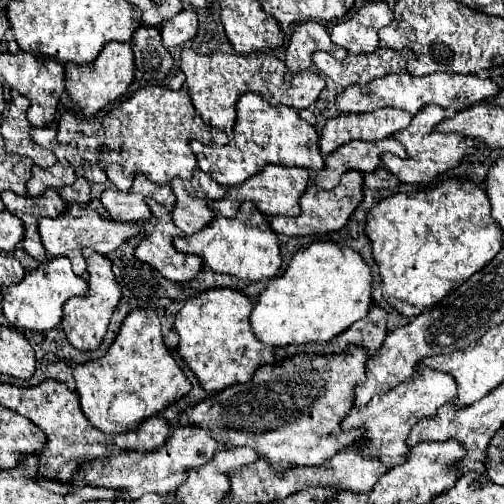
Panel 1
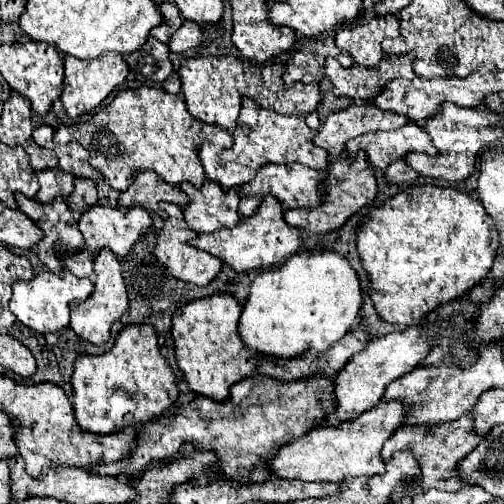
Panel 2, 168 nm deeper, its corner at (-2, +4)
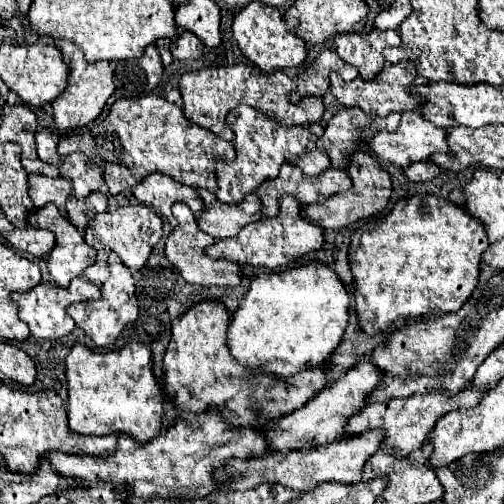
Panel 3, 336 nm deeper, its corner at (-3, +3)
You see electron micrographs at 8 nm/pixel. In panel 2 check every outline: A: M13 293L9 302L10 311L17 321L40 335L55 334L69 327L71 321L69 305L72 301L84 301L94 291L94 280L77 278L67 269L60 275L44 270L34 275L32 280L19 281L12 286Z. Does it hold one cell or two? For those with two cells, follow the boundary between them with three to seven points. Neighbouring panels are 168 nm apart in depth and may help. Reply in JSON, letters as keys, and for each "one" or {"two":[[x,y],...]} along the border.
{"A":"one"}

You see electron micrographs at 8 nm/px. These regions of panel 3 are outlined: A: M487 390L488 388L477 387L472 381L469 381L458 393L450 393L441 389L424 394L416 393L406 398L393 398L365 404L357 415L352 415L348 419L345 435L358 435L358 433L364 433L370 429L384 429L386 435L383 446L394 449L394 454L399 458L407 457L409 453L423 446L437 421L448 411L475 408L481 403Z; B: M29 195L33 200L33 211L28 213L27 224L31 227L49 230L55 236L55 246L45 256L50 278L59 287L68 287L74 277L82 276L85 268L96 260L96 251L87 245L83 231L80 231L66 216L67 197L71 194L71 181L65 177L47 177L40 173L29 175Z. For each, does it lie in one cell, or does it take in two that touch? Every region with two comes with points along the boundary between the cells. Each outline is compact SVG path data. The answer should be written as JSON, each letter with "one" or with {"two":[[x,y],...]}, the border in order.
{"A":"one","B":{"two":[[34,208],[51,202],[65,216]]}}

